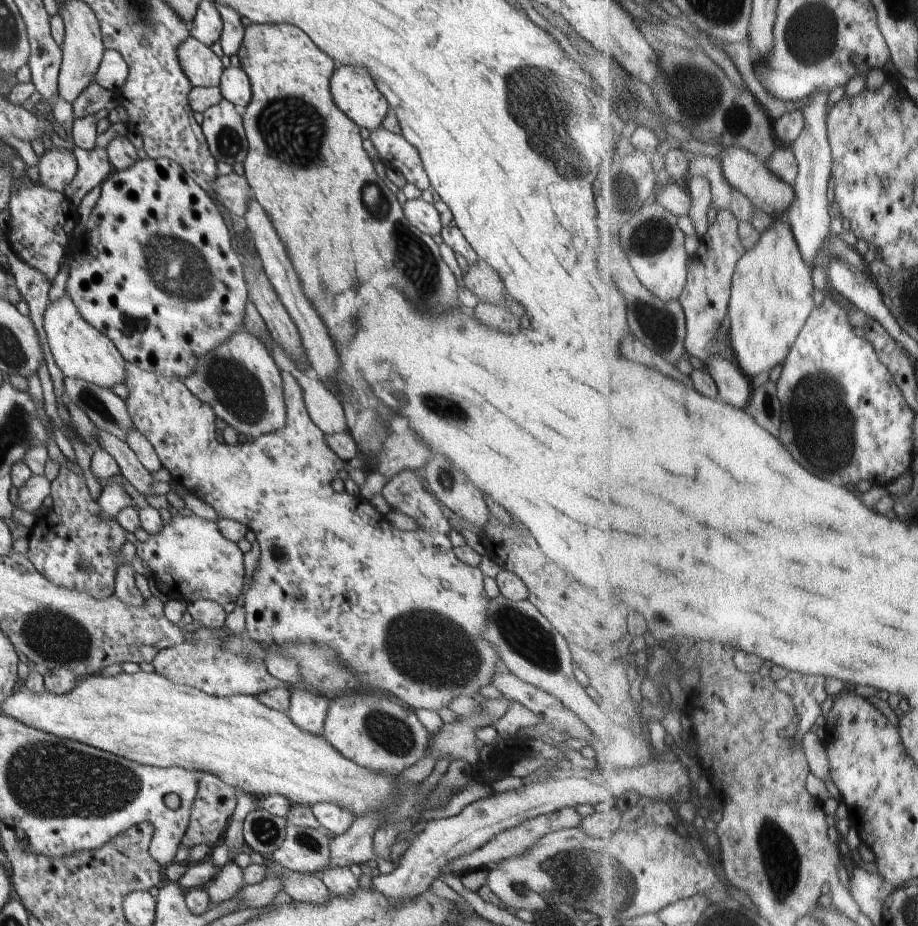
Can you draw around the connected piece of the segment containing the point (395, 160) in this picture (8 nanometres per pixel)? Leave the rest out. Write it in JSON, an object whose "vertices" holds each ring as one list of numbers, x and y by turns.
{"vertices":[[383,126,371,131,369,137,387,167,400,172,408,183,420,190,428,190,430,181,424,170,418,150,404,136,386,130]]}

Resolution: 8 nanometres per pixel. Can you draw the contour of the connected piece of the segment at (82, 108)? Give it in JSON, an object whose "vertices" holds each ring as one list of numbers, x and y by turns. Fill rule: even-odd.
{"vertices":[[90,82,80,96,72,103,74,118,84,118,95,114,102,108,110,111,116,108,118,102,114,98,114,91,102,88,98,82]]}

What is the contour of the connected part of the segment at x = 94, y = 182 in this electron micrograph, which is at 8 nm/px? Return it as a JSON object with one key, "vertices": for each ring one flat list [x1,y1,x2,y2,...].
{"vertices":[[75,146,73,154,77,160,76,176,63,190,63,194,74,206,79,207,82,198,94,188,100,186,110,173,114,171,108,158,107,149,96,148,86,150]]}

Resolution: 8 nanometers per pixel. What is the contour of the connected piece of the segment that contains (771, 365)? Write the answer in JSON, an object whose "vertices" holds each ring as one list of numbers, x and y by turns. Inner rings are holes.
{"vertices":[[788,215,784,219,778,219,778,222,762,236,761,241,753,249,749,249,739,262,729,312,730,342,735,348,736,360,751,378,755,378,762,372,771,372,776,366,785,364,812,313,819,306,816,304,815,265,806,262,800,250,800,242,792,230,791,223,788,222]]}

